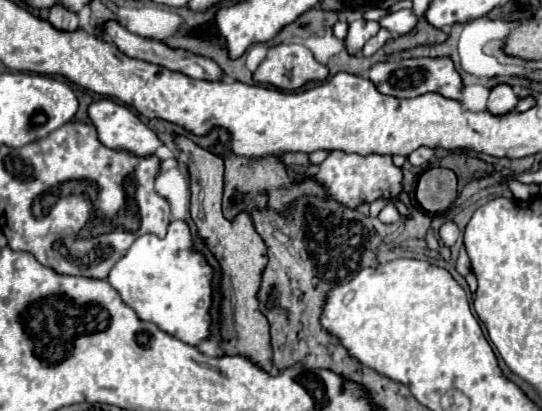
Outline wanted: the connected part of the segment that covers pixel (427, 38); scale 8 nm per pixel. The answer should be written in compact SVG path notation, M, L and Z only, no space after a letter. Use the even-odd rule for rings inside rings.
M425 17L419 19L419 23L415 25L415 29L403 37L395 37L391 41L385 43L383 51L389 55L389 53L397 53L397 51L403 51L403 49L411 49L411 47L417 47L417 45L433 45L433 43L443 43L447 39L445 31L433 27L431 23L427 23Z

